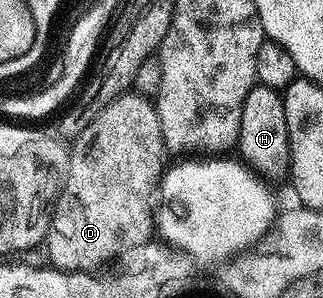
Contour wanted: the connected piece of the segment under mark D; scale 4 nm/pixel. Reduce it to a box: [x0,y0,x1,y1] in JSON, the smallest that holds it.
[44,90,164,272]

